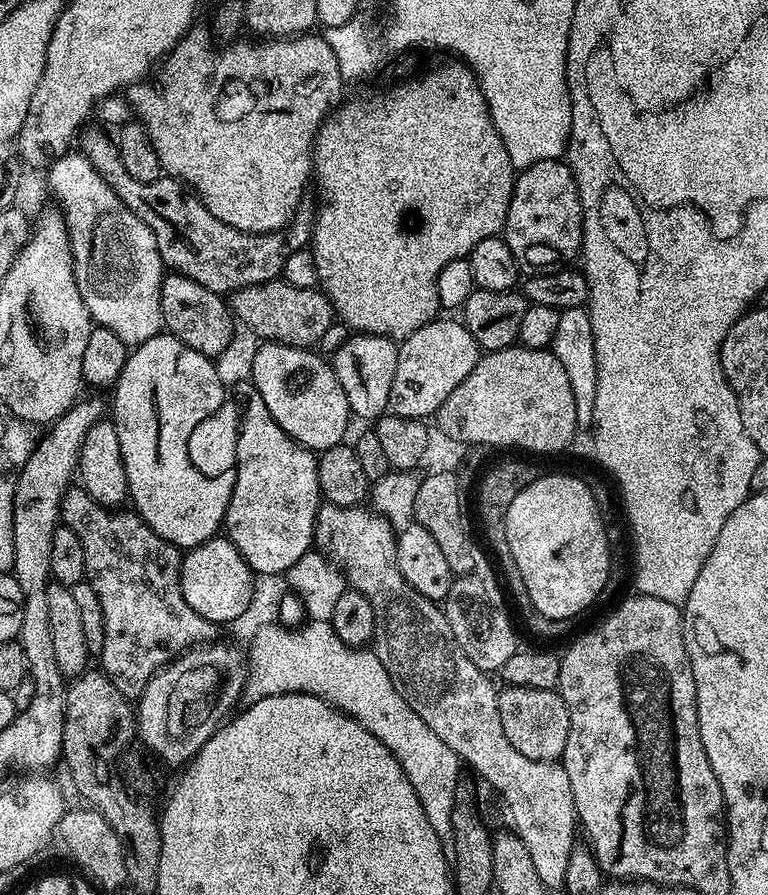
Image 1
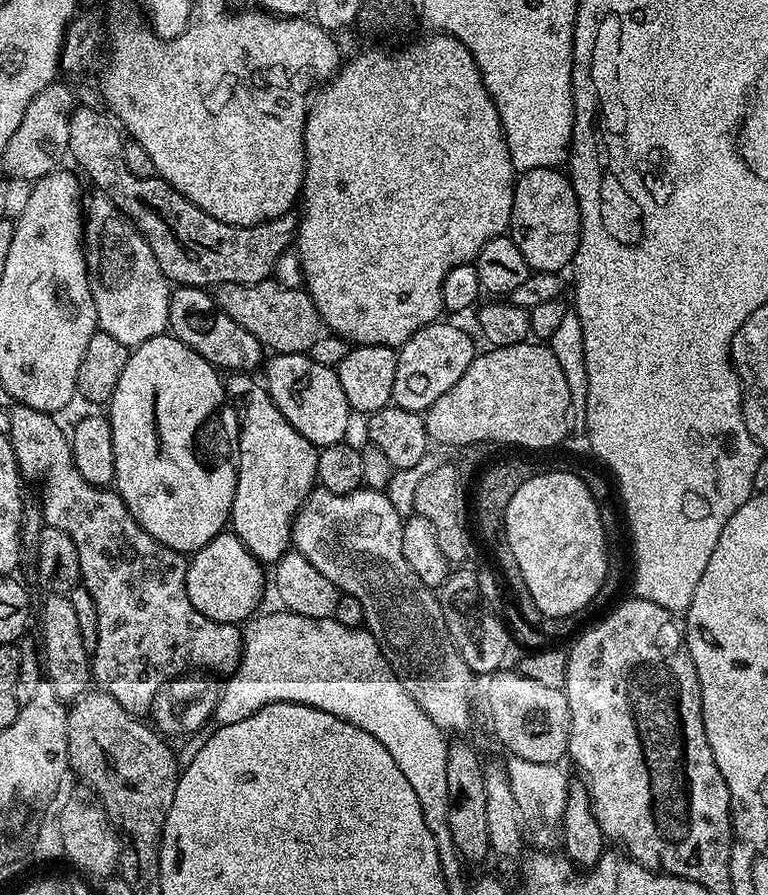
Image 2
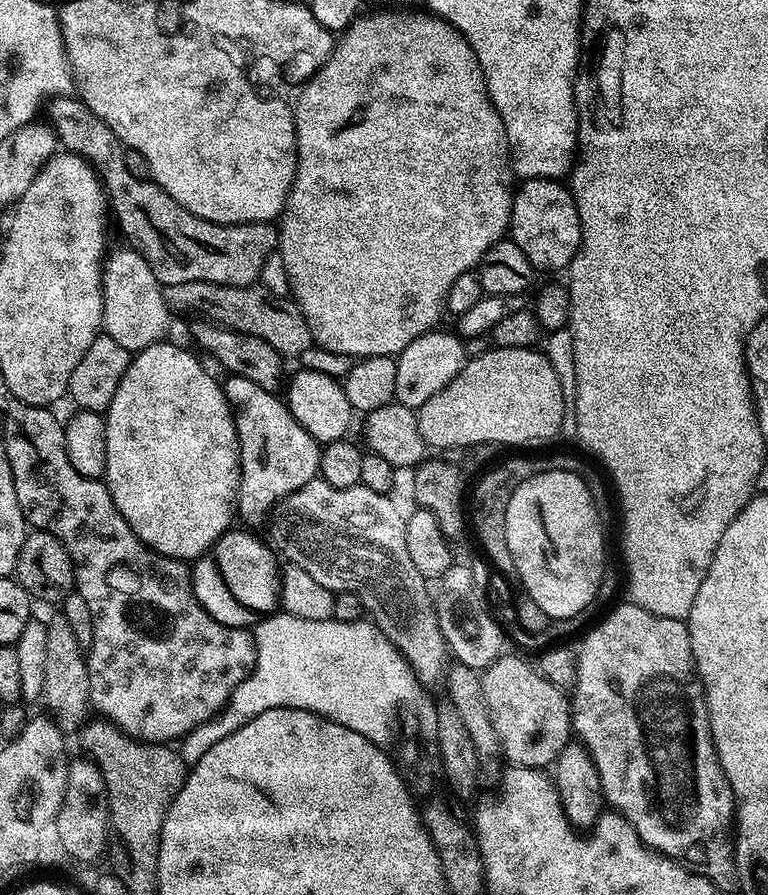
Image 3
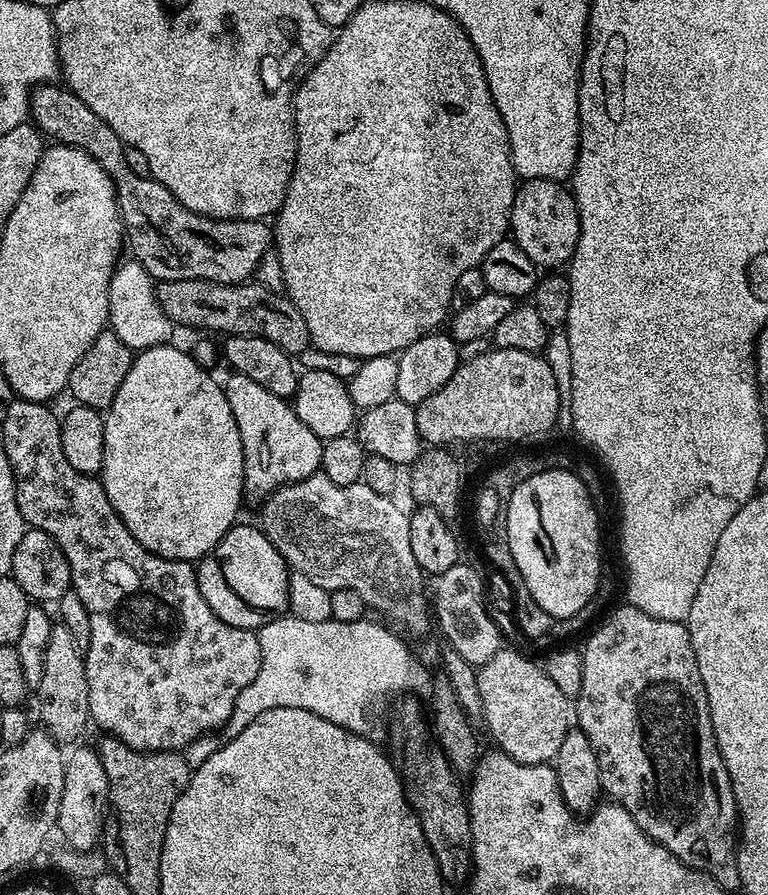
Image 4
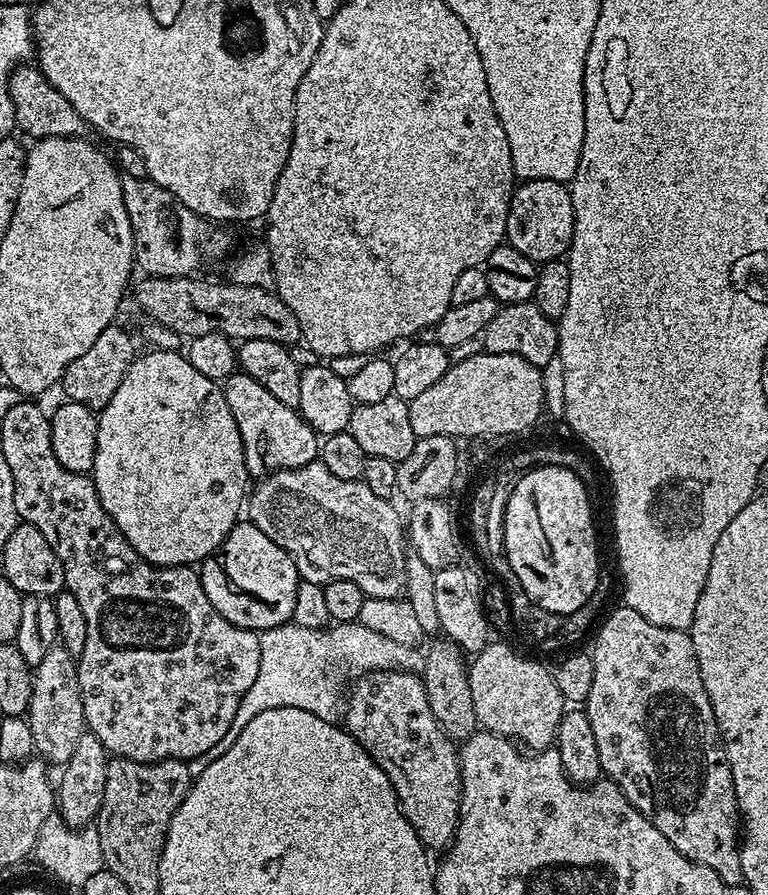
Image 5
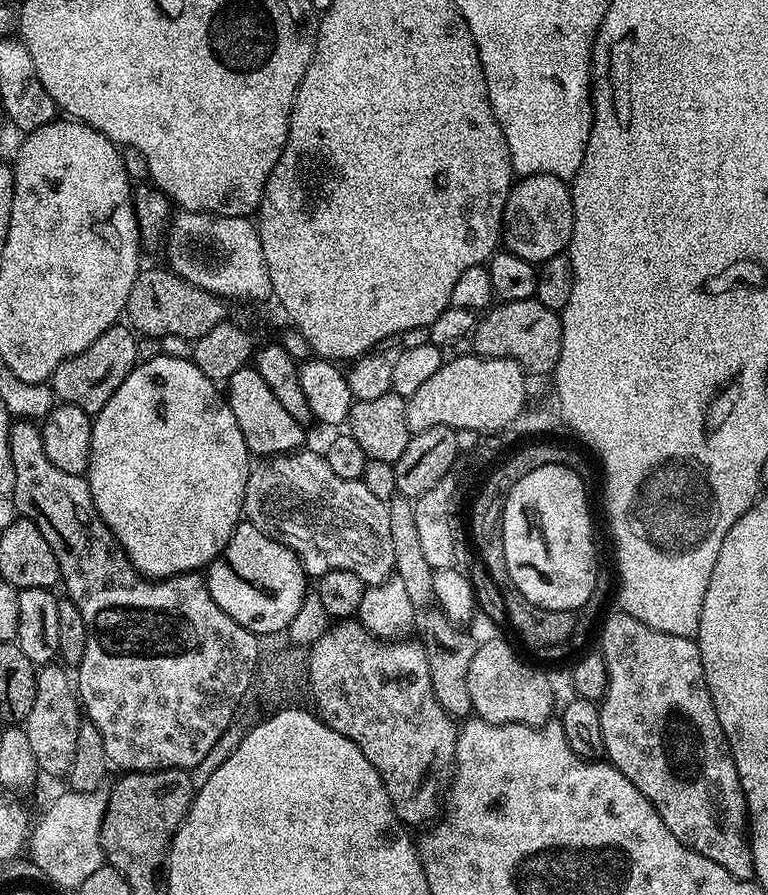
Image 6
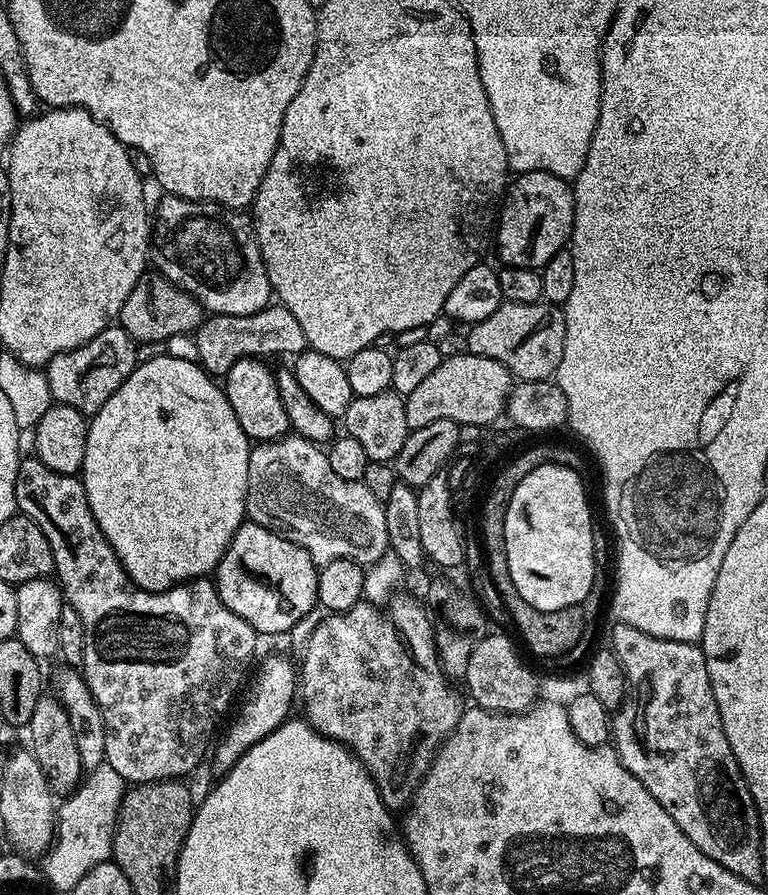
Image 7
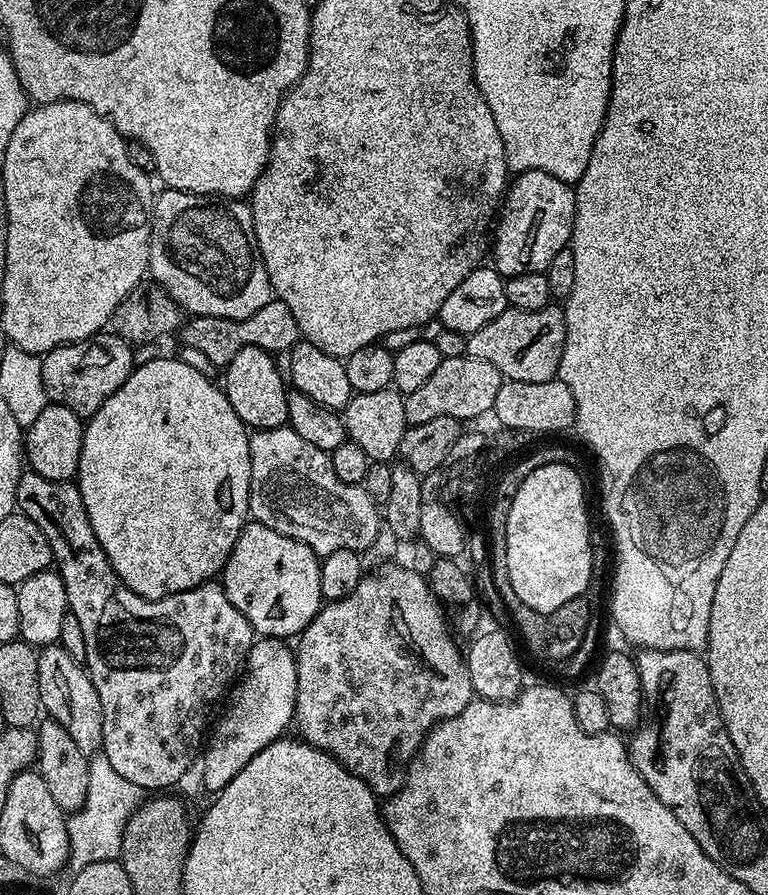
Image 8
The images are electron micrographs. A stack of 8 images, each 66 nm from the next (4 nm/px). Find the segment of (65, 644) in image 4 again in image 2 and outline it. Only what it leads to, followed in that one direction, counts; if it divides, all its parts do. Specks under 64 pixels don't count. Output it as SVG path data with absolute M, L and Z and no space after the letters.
M48 594L43 597L44 605L39 605L38 620L44 631L44 648L42 644L42 672L47 683L51 684L54 694L65 702L71 702L89 691L92 679L92 661L82 643L82 633L78 627L78 617L74 602L67 594Z

